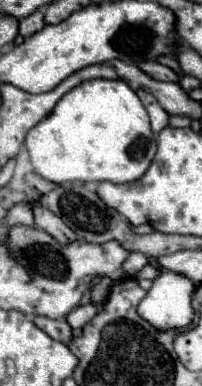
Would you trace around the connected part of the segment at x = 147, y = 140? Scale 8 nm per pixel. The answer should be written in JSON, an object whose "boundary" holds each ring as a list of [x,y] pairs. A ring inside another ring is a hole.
{"boundary":[[[87,80],[67,92],[53,112],[25,136],[35,172],[55,184],[65,182],[113,182],[139,180],[155,156],[155,136],[147,110],[123,80]]]}

